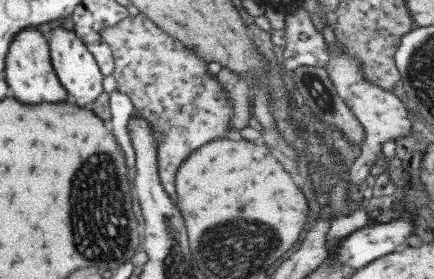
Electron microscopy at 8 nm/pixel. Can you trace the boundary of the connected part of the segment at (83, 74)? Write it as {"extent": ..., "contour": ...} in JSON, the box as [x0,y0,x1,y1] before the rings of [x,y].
{"extent":[51,26,106,106],"contour":[[[59,26],[51,32],[51,52],[55,68],[63,84],[71,93],[72,100],[81,106],[95,103],[104,93],[104,79],[106,79],[95,53],[92,53],[84,38],[80,37],[74,30],[70,31],[64,26]]]}

